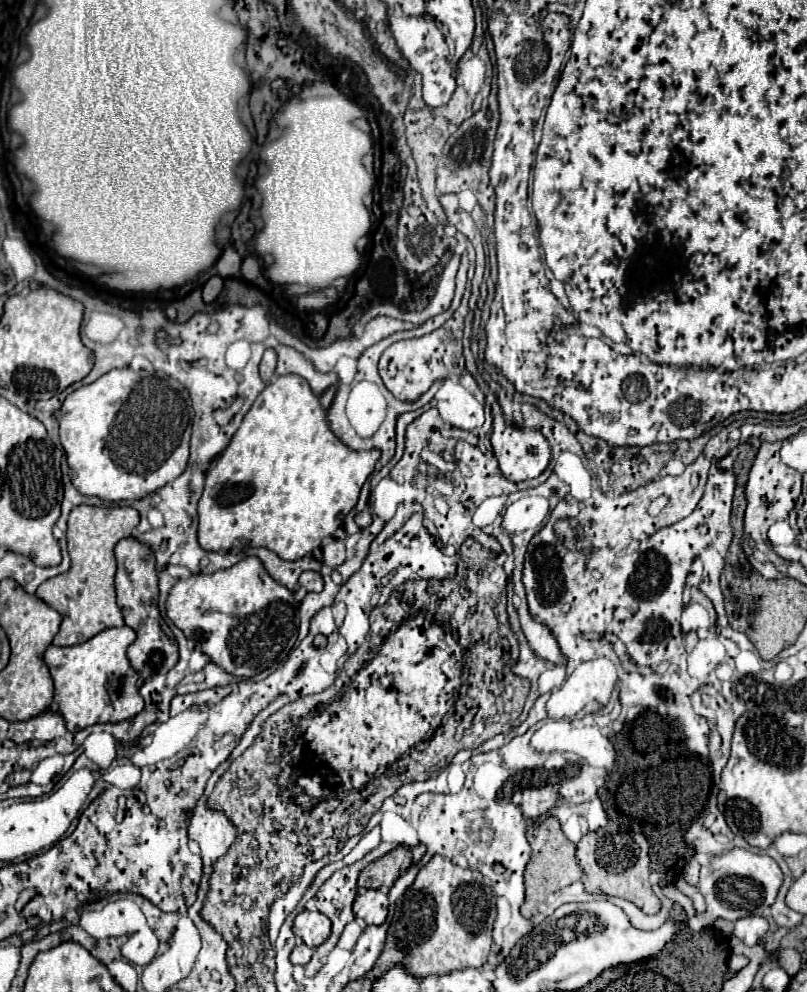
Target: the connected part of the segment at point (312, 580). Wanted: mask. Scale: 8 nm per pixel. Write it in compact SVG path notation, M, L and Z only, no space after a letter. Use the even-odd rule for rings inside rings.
M314 570L302 572L302 576L300 576L300 586L304 586L308 592L322 592L322 588L324 588L322 574L320 574L320 572L314 572Z

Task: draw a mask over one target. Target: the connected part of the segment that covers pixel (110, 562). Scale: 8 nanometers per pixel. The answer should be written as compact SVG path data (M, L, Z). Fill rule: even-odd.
M76 506L68 516L68 552L72 558L72 568L60 576L54 576L42 582L36 590L36 596L48 606L62 614L62 626L58 636L54 636L56 646L74 646L82 644L98 632L122 626L122 610L116 604L114 574L116 574L116 556L114 546L118 540L132 534L138 526L140 514L132 506Z

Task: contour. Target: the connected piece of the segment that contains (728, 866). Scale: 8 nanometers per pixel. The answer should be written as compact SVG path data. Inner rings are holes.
M732 848L726 854L714 856L710 866L702 866L698 888L706 898L706 912L694 916L688 926L694 932L712 926L716 918L738 920L744 916L764 916L766 910L774 904L778 888L782 884L780 866L766 854L754 854L744 848Z

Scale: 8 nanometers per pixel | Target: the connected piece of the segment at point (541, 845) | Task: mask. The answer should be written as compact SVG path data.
M548 816L546 820L542 822L534 822L528 826L528 842L532 846L532 856L526 864L526 870L524 870L524 886L526 886L526 900L520 908L522 916L526 918L532 918L536 914L536 904L544 902L548 894L560 890L562 886L568 886L576 880L580 880L580 866L574 858L574 852L576 852L576 846L564 836L562 828L560 828L560 822L556 816Z

